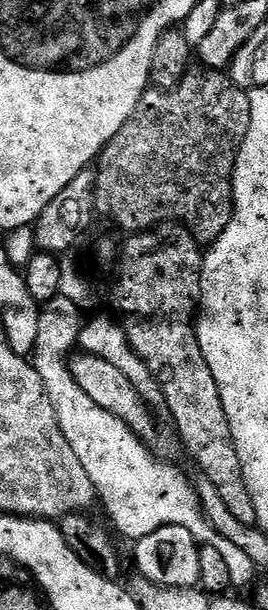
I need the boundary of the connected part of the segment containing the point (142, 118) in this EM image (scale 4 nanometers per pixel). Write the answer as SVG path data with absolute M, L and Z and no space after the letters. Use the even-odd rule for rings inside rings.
M194 66L191 67L186 77L171 92L164 92L160 88L151 87L142 95L140 102L136 102L136 110L132 110L128 122L124 122L124 126L120 126L116 138L112 138L112 142L106 144L105 148L102 149L101 156L96 161L96 171L94 172L94 177L96 178L94 207L97 215L99 217L107 216L116 227L123 228L123 233L126 234L147 232L156 224L168 224L171 222L182 224L198 239L199 245L213 246L220 238L220 234L224 234L224 230L234 213L234 167L236 166L238 151L249 129L249 91L240 86L236 86L236 82L232 82L225 71Z

